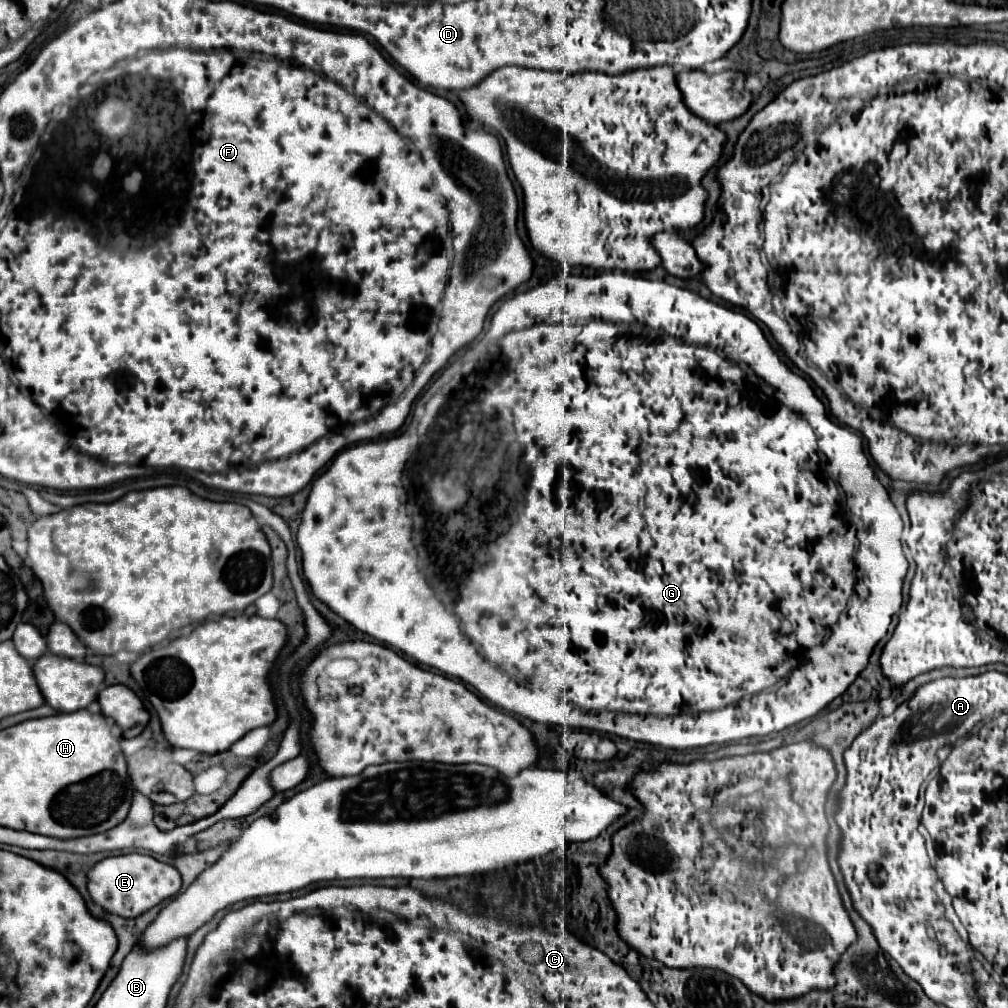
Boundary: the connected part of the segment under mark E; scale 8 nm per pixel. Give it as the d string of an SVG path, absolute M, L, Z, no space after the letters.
M128 853L118 857L106 857L94 865L88 873L88 891L92 899L102 905L106 911L120 917L138 917L164 899L176 895L180 891L180 873L168 863L156 861L150 855Z

